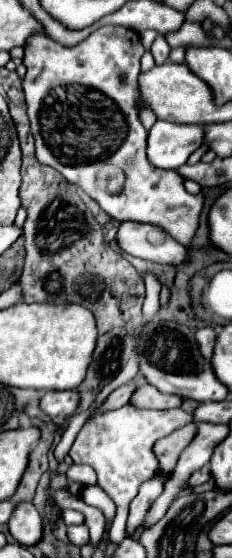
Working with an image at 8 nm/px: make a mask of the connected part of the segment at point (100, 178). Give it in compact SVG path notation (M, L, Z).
M100 27L96 29L88 39L84 39L82 43L78 43L76 47L62 47L60 43L52 41L46 35L32 35L32 39L28 39L28 43L24 45L24 65L26 65L26 77L22 79L22 89L24 89L24 97L26 97L26 105L28 105L28 117L30 117L30 125L32 125L32 135L36 139L36 159L44 165L50 165L52 169L60 171L64 175L64 179L76 187L80 187L88 197L92 197L100 209L116 219L116 221L144 221L150 225L158 225L162 227L168 235L172 235L176 241L180 241L182 245L188 245L196 227L198 227L198 217L202 211L202 195L190 195L184 189L184 177L172 169L156 169L148 163L146 159L146 129L142 127L140 119L138 119L138 111L134 107L136 97L138 97L138 73L140 73L140 57L144 53L144 47L140 43L140 35L132 29L126 27Z

